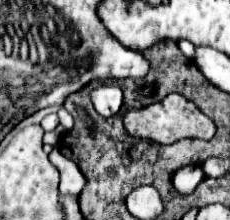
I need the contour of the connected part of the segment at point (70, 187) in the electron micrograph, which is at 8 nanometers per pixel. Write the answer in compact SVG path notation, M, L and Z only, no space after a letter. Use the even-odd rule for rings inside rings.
M59 146L49 154L50 162L60 173L59 190L61 194L79 194L85 186L85 176L81 174L77 164L66 158L60 151Z

